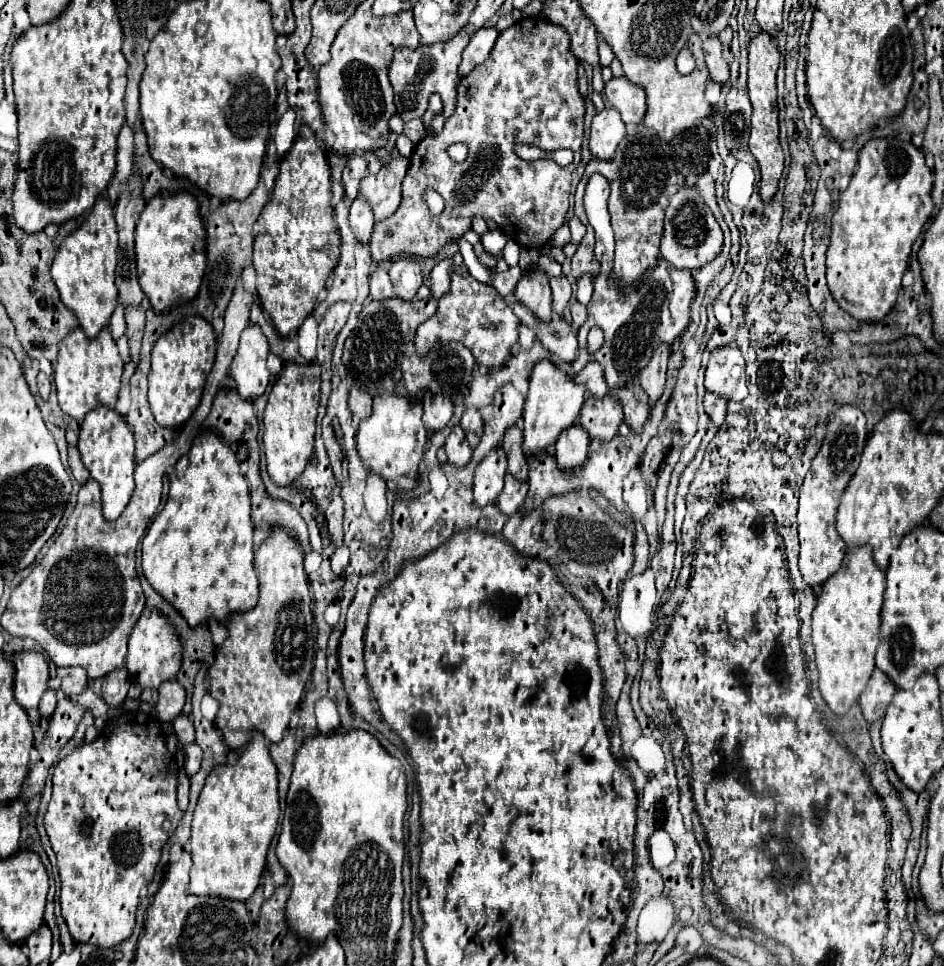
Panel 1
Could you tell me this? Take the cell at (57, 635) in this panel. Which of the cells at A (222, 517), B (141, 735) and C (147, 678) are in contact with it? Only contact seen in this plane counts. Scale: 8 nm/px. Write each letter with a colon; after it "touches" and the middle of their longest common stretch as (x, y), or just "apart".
A: touches (148, 527)
B: apart
C: touches (129, 636)

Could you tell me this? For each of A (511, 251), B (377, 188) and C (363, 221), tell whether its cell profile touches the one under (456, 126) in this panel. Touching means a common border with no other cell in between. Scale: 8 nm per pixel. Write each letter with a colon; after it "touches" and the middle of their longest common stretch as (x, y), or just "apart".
A: touches (515, 241)
B: touches (401, 193)
C: touches (371, 232)

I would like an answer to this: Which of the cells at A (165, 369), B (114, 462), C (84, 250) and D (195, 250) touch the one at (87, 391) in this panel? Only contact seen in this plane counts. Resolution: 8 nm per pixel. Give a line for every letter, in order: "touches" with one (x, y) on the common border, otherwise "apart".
A: apart
B: touches (94, 409)
C: touches (90, 337)
D: apart

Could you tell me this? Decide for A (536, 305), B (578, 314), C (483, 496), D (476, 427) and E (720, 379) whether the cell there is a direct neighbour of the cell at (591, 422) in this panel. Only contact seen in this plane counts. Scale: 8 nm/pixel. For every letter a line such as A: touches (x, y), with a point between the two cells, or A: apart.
A: apart
B: apart
C: apart
D: apart
E: apart

